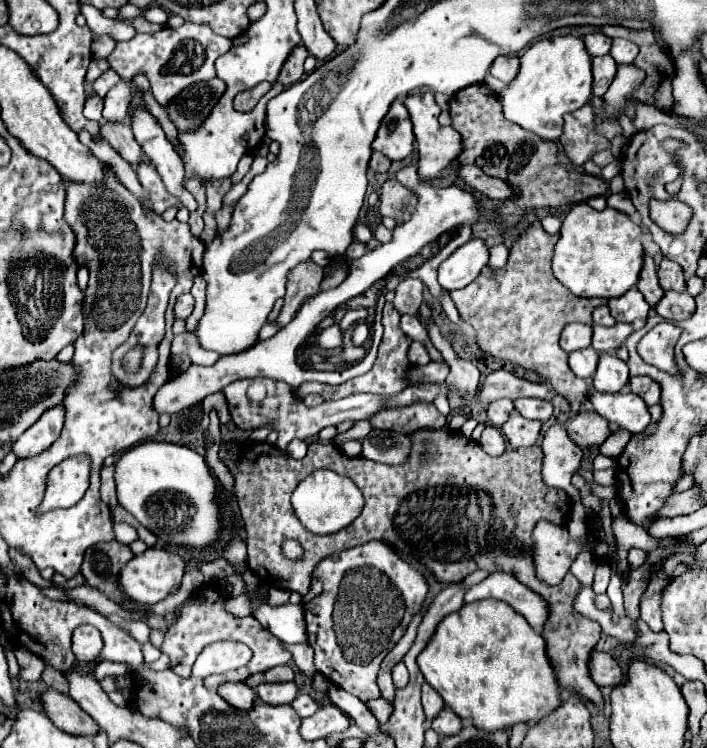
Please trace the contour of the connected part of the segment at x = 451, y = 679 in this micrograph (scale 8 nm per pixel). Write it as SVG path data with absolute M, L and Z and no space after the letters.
M473 601L463 605L457 613L447 615L439 623L431 643L417 657L417 663L425 681L443 697L445 705L463 721L469 721L473 727L483 731L511 729L517 723L535 723L561 705L561 687L547 657L545 639L503 601Z

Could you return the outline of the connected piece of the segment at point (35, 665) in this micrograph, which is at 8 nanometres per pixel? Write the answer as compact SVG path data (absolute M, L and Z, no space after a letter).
M15 647L13 653L15 653L17 663L21 667L19 679L23 679L23 681L37 681L41 678L44 662L40 657L27 651L27 649L23 649L23 647Z

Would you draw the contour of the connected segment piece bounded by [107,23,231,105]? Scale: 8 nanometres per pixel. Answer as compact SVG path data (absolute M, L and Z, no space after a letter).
M183 23L177 29L163 27L153 35L135 35L129 41L119 41L107 57L110 67L122 79L132 80L135 73L143 71L151 83L153 97L167 105L181 89L189 87L195 81L209 81L215 77L215 59L231 49L231 41L215 35L211 27L197 25L197 23Z

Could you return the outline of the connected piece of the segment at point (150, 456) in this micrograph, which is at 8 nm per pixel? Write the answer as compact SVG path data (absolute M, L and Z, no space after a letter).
M147 441L139 443L133 449L125 451L115 463L115 479L117 479L117 499L119 503L149 531L157 537L163 537L167 543L175 545L191 545L191 547L207 547L217 541L221 523L219 523L219 507L215 503L217 479L207 471L205 459L185 445L165 443L165 441Z

